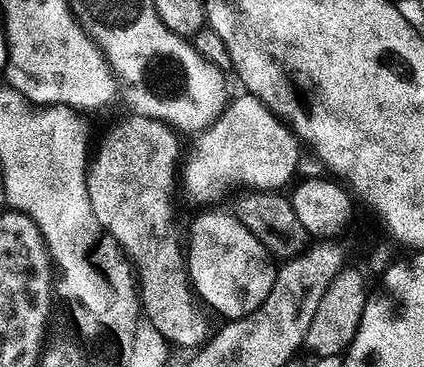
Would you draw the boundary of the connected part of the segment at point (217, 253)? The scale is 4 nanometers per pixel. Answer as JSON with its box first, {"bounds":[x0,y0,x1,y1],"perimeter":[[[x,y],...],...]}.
{"bounds":[184,209,276,319],"perimeter":[[[210,209],[200,214],[191,223],[186,241],[184,237],[186,273],[197,300],[207,310],[215,309],[222,319],[247,317],[256,311],[276,289],[276,265],[270,262],[270,253],[262,245],[263,238],[248,231],[233,212]]]}

